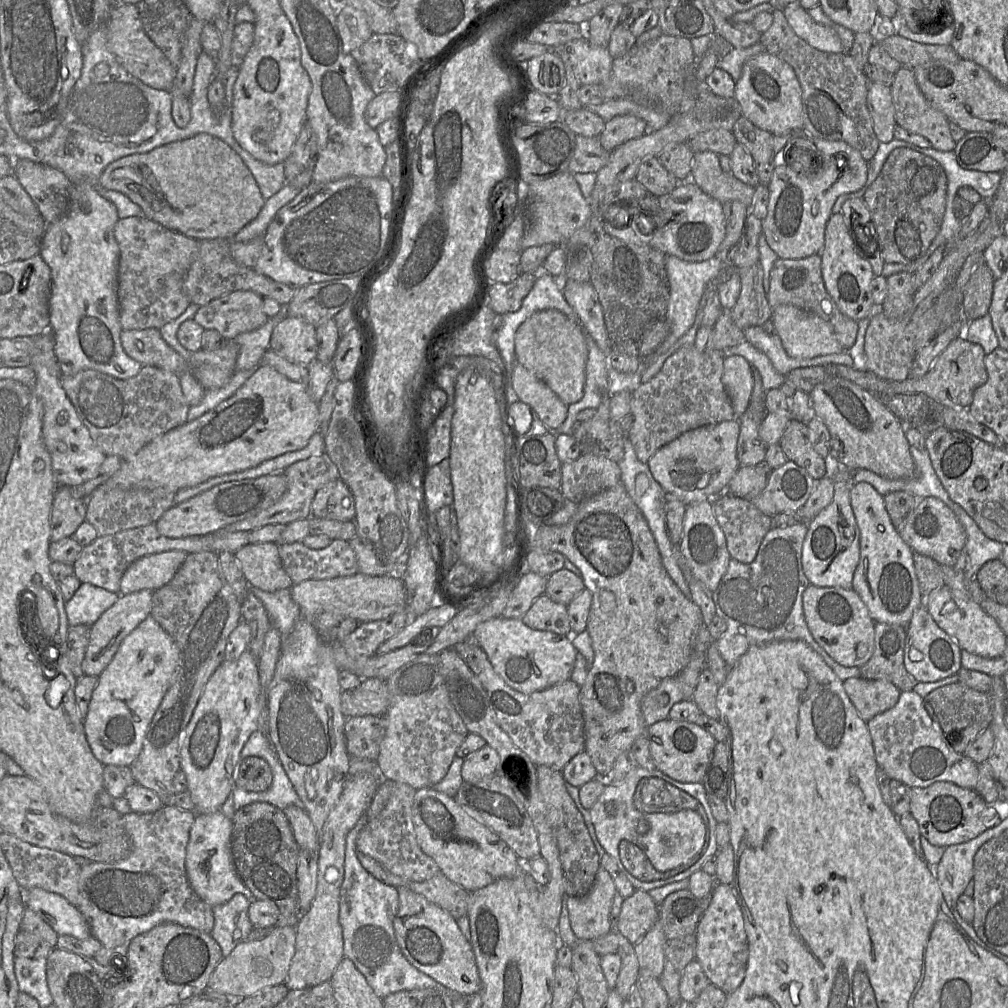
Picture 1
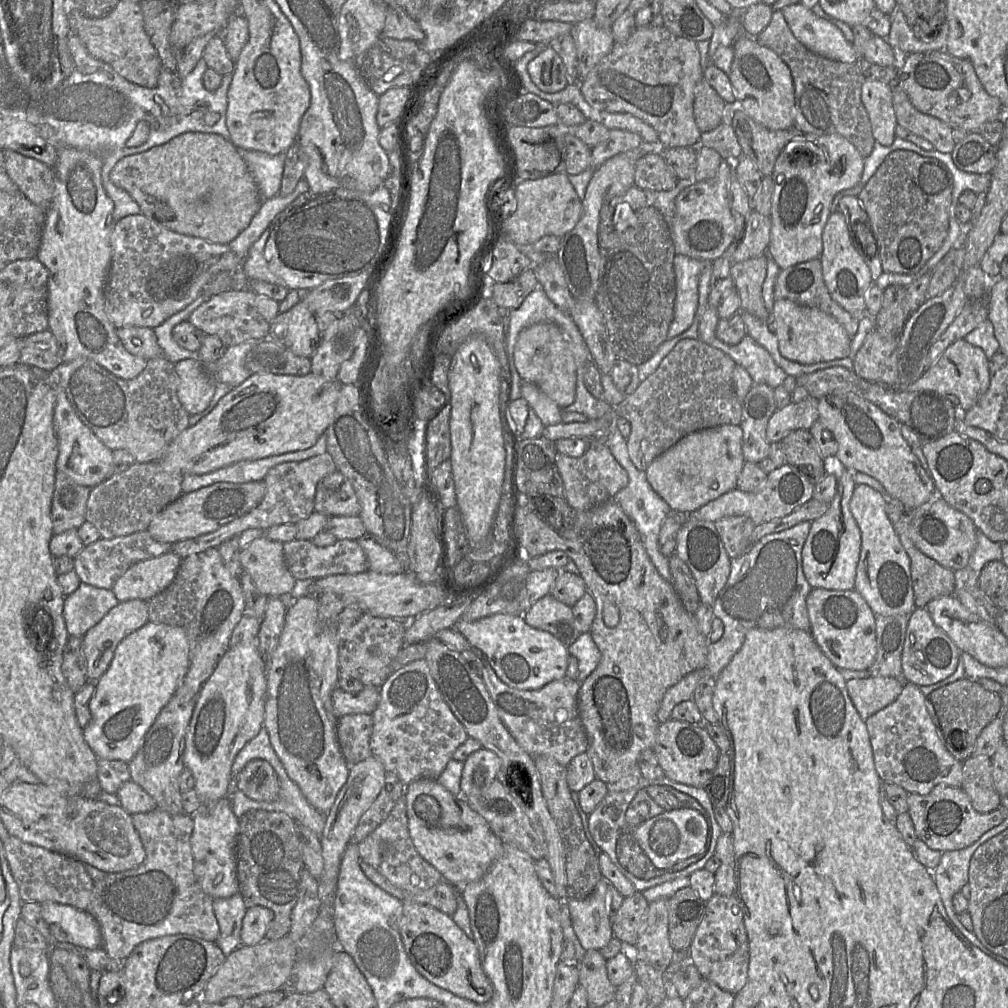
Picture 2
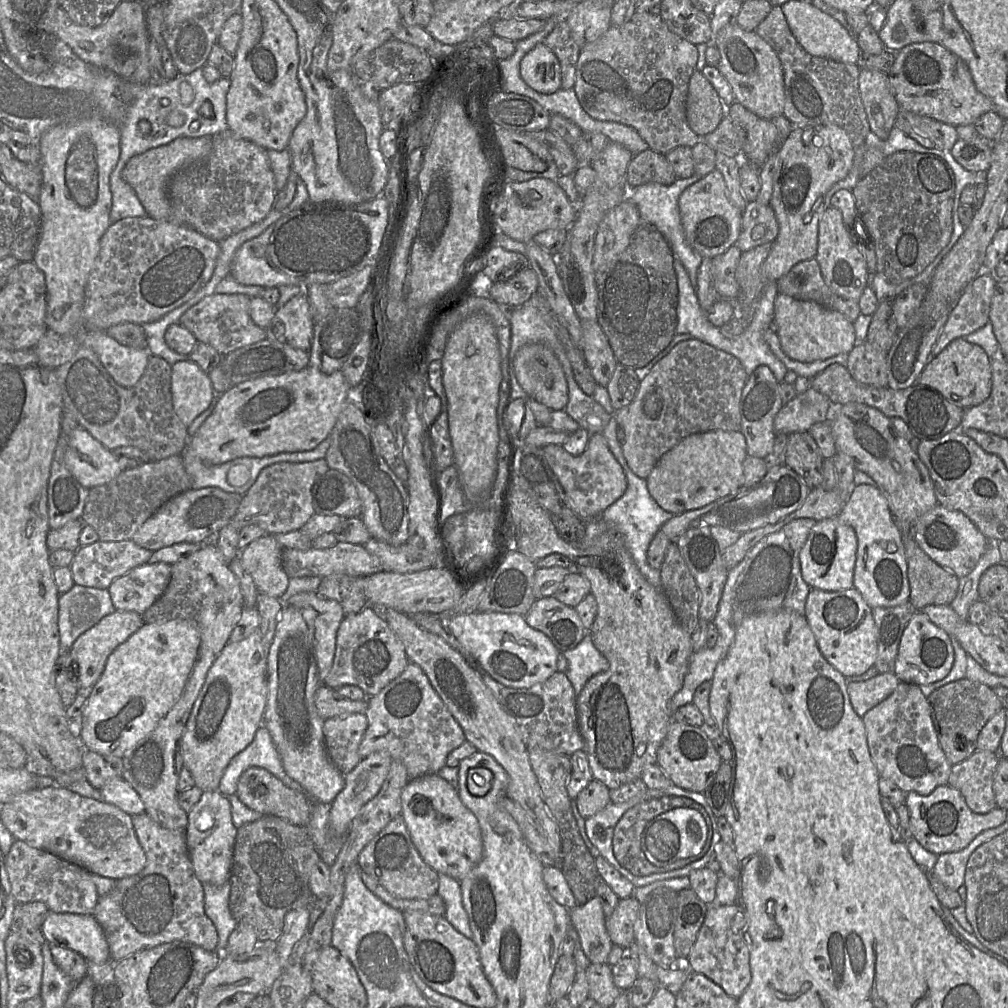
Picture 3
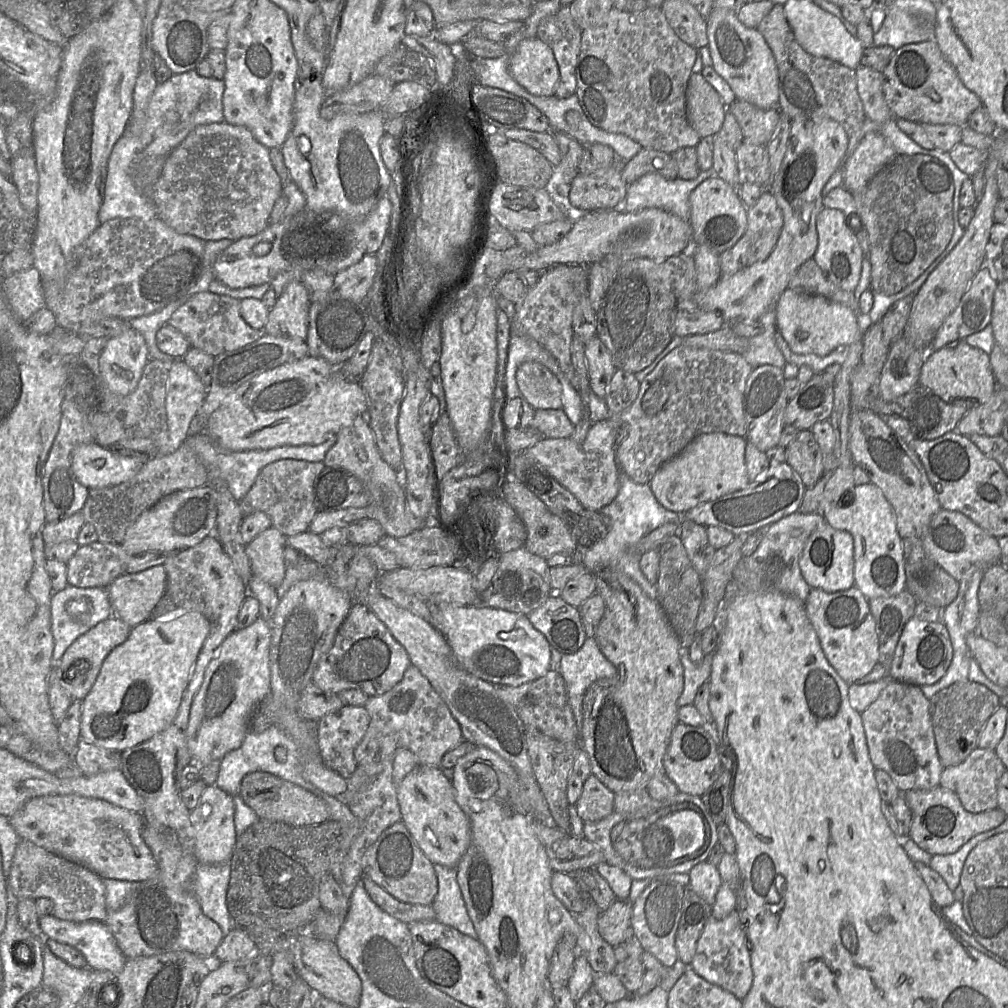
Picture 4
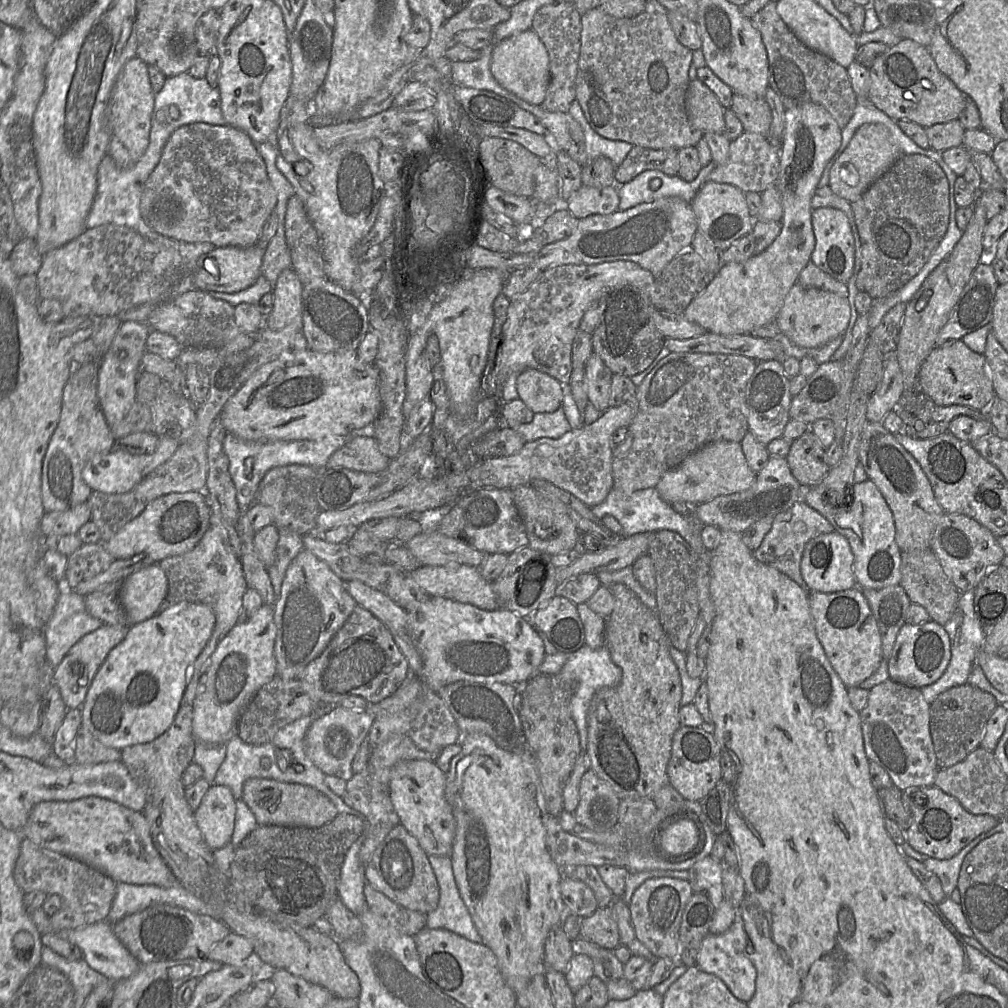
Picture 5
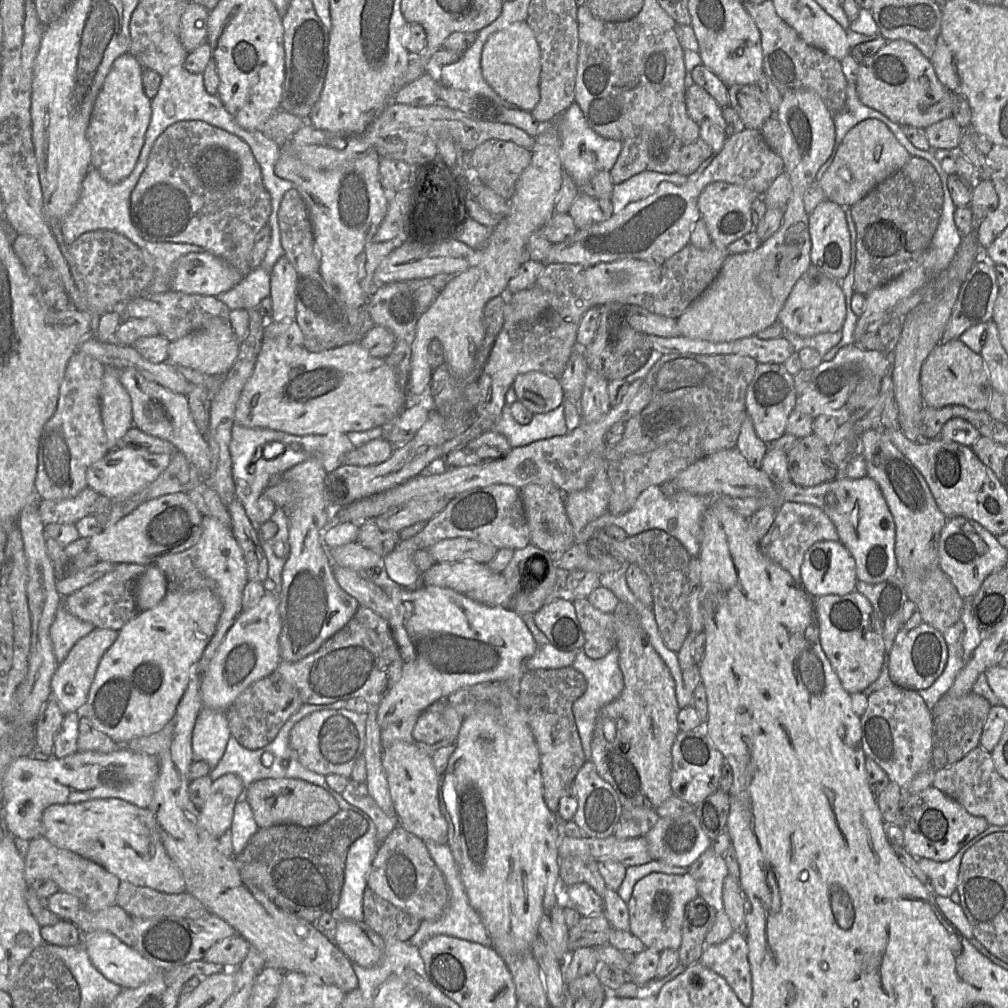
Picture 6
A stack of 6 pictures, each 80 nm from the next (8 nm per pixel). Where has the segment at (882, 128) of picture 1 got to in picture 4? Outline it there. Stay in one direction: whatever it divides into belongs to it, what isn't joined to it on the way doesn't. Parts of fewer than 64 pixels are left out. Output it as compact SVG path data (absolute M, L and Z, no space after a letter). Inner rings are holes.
M867 66L855 69L857 91L862 101L866 118L884 123L893 116L883 94L883 74Z

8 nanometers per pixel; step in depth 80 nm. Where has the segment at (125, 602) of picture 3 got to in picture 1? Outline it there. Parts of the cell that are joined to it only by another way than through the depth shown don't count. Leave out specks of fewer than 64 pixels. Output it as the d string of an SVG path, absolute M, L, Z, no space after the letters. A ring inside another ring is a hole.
M170 550L137 559L124 572L119 594L126 595L143 589L158 590L173 579L187 554L181 550Z

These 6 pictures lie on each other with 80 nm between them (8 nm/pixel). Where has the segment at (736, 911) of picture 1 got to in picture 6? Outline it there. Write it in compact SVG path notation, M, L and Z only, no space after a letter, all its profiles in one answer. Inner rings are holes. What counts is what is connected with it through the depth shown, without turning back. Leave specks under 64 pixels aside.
M734 931L724 942L705 945L700 963L721 975L747 1007L752 1002L752 975L745 934Z

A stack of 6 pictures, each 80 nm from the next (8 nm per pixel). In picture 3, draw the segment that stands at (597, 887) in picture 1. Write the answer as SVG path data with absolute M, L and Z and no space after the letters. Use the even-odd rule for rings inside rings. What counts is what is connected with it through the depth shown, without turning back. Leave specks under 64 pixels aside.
M595 895L584 905L570 910L571 924L575 928L582 950L592 964L607 964L613 943L605 927L606 916L602 901Z

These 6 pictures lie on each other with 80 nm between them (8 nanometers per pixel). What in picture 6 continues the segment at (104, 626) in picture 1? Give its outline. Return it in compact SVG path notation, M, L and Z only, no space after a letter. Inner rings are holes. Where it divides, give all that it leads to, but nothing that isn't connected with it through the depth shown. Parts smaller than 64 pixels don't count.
M96 628L78 640L65 660L58 666L51 680L51 697L57 702L64 715L70 712L81 712L87 701L99 662L117 637L117 630Z

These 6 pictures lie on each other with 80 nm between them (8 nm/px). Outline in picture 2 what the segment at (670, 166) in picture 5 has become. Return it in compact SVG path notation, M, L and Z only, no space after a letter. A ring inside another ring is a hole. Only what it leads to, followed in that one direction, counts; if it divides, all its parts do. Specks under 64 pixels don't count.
M648 153L636 162L634 185L645 191L673 189L677 179L662 153Z

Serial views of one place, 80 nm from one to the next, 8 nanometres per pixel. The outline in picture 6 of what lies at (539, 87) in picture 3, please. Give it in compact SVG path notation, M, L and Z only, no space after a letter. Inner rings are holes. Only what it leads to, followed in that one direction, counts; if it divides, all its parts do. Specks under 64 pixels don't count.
M517 21L492 33L481 53L481 71L485 81L505 101L521 110L532 111L540 100L541 52L526 21Z

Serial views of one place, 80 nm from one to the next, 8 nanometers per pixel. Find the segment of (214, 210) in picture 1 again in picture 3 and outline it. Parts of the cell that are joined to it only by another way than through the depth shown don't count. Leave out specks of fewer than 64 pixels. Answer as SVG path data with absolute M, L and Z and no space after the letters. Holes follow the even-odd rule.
M212 136L179 137L169 144L133 156L122 170L122 179L135 191L147 216L155 220L172 220L167 194L169 179L183 167L205 158L212 150Z

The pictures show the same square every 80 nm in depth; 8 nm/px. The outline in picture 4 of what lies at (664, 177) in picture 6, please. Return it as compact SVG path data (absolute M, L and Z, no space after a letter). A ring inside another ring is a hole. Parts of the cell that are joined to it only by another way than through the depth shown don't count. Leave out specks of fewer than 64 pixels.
M700 170L694 179L666 179L651 172L629 184L626 197L619 208L625 211L638 211L644 208L660 208L690 221L689 196L705 179L714 174L710 170Z

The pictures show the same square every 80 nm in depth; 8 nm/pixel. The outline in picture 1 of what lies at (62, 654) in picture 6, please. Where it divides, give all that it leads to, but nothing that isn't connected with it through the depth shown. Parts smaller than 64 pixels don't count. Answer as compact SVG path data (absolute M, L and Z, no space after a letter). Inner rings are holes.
M81 583L73 597L65 602L69 626L91 626L117 602L119 595L90 583Z

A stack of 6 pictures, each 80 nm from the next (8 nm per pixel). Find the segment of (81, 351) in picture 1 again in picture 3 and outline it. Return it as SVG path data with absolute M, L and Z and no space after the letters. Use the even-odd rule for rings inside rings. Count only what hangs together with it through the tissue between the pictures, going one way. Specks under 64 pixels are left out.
M102 120L79 121L61 124L45 131L39 143L42 173L38 204L41 210L41 226L32 262L43 272L46 282L45 325L59 335L72 335L80 345L92 349L113 380L124 388L130 388L142 377L150 357L146 348L124 346L103 330L83 329L85 288L89 274L100 249L100 239L112 223L109 214L112 204L109 178L120 154L120 128Z

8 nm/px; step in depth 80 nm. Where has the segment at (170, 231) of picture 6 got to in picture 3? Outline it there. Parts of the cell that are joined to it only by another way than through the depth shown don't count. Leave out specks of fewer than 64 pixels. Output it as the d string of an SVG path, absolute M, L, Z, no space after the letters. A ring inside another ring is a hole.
M229 129L212 136L209 155L180 169L167 183L172 219L217 242L265 218L277 193L266 149Z

